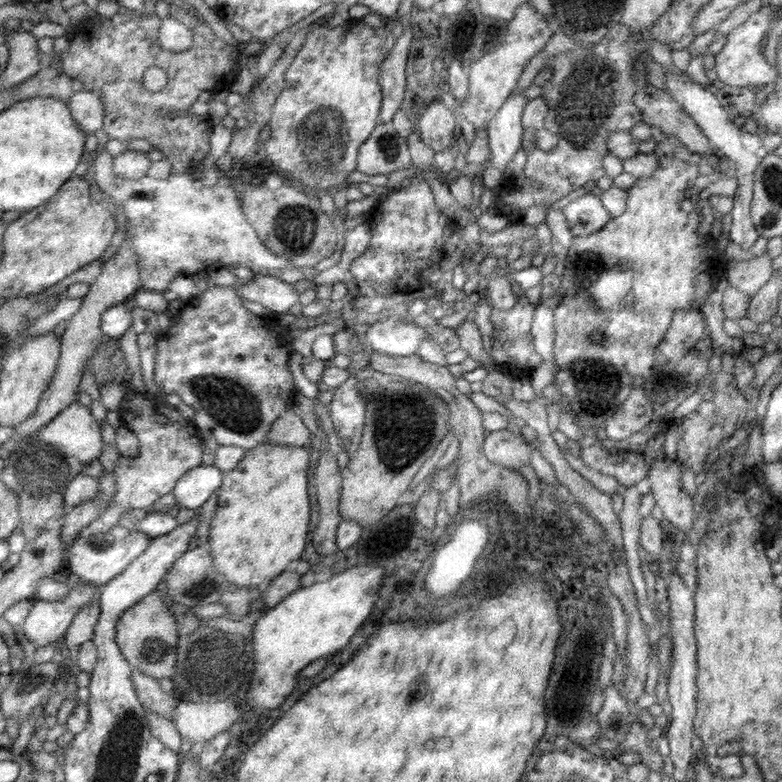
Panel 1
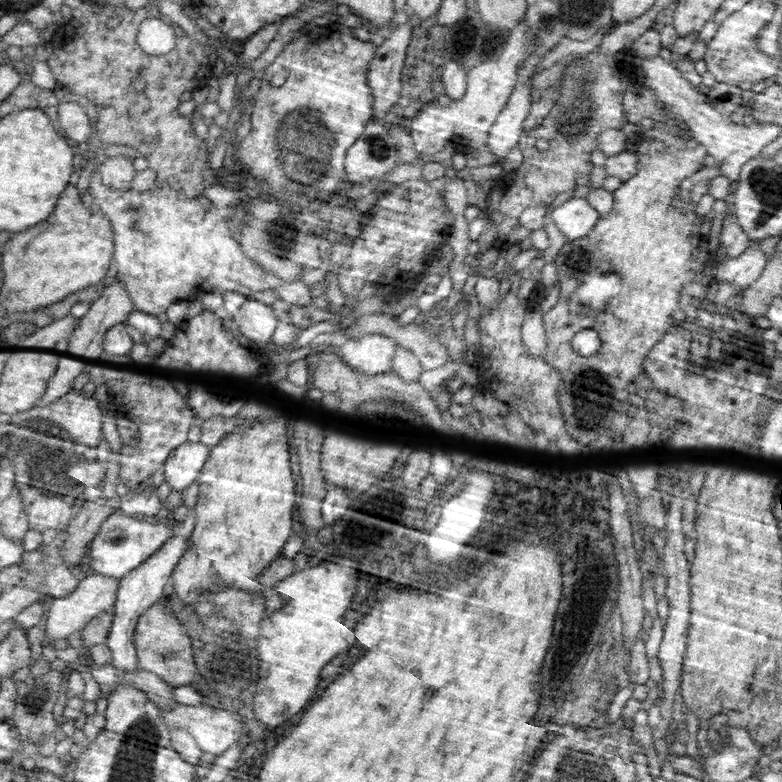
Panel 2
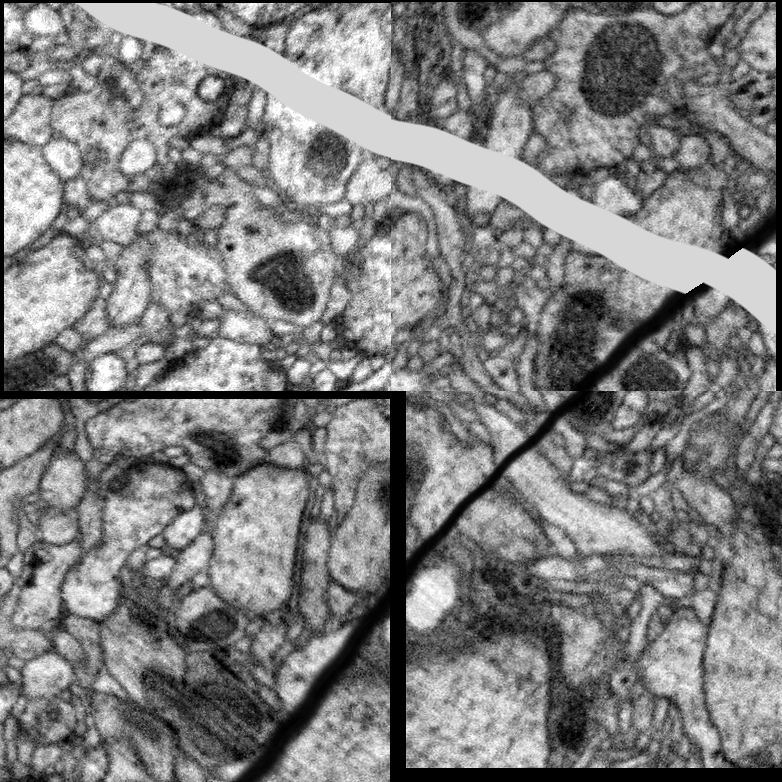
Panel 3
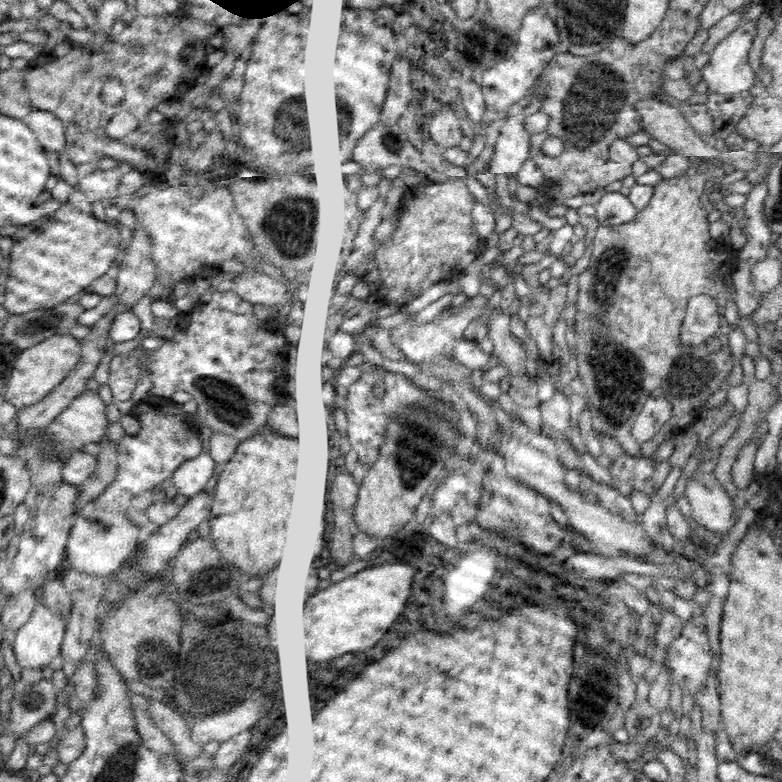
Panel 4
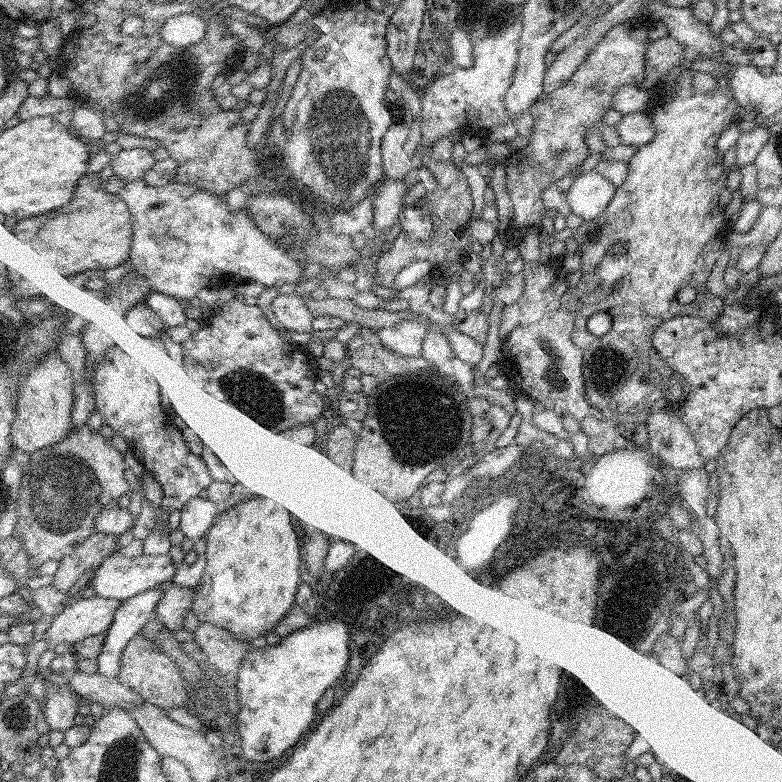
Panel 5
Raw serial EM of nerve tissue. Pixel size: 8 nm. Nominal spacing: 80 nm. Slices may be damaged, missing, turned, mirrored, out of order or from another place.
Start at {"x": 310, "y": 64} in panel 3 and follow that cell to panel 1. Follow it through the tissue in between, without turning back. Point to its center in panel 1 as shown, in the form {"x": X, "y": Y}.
{"x": 333, "y": 101}

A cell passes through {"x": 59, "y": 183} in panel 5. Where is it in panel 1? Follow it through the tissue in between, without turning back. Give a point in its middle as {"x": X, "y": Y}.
{"x": 27, "y": 155}

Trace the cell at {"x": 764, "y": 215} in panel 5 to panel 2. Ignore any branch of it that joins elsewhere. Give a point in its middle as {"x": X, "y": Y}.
{"x": 741, "y": 272}

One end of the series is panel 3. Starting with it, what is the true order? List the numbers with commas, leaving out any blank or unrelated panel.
3, 4, 1, 2, 5

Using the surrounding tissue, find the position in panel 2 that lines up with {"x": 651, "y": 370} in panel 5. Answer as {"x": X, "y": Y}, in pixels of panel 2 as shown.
{"x": 638, "y": 402}

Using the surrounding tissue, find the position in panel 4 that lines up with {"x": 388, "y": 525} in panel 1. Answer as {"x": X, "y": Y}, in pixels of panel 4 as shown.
{"x": 406, "y": 533}

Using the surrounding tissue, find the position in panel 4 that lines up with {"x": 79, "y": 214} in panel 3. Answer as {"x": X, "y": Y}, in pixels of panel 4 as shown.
{"x": 65, "y": 181}

